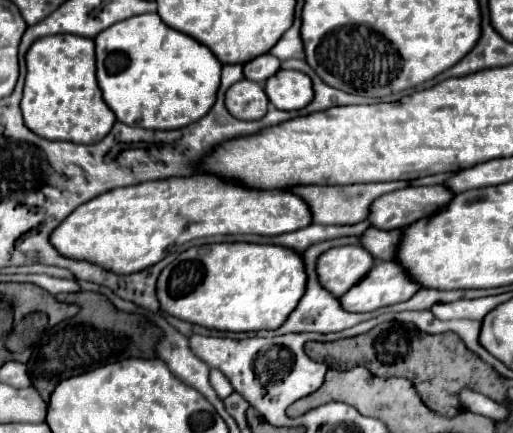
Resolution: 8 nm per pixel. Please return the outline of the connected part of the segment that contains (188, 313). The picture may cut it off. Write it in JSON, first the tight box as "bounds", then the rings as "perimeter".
{"bounds":[157,243,307,333],"perimeter":[[[213,243],[189,247],[157,279],[161,311],[207,329],[249,333],[279,329],[303,297],[307,275],[299,253],[277,245]]]}

